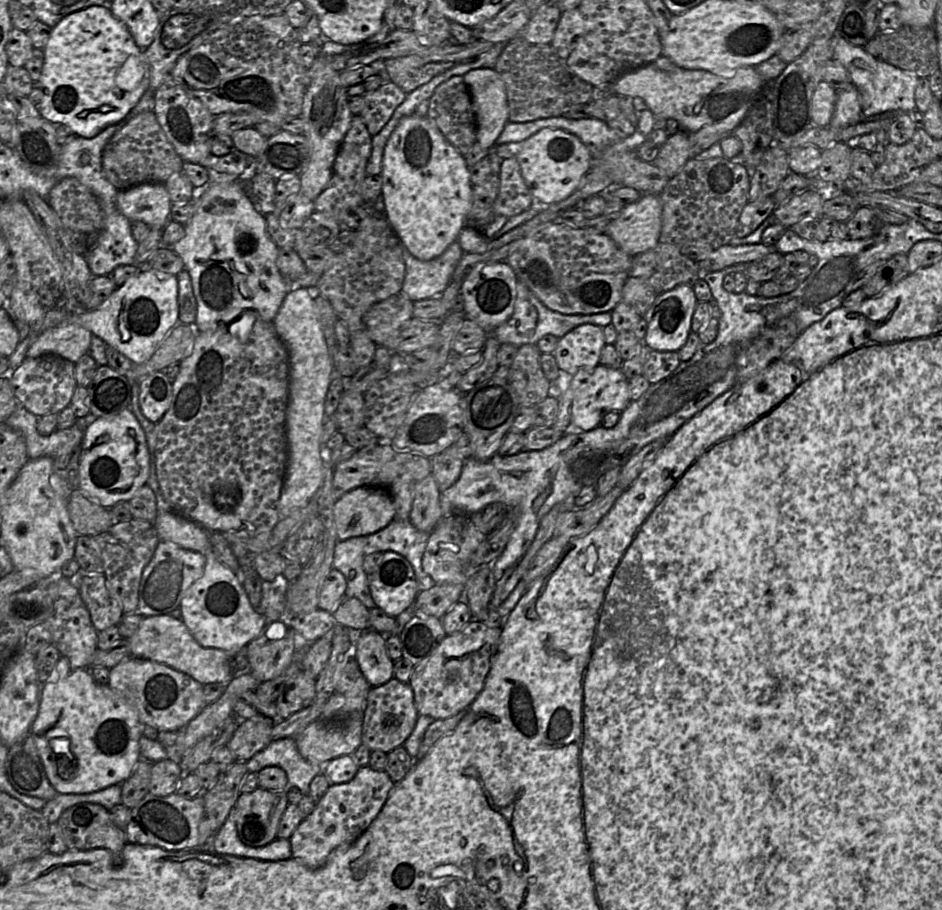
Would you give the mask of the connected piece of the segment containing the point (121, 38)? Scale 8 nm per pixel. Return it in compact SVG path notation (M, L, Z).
M90 6L64 17L52 28L44 50L44 65L39 82L43 98L40 116L52 124L67 125L77 137L93 138L103 129L122 121L149 88L149 64L126 26L110 9Z

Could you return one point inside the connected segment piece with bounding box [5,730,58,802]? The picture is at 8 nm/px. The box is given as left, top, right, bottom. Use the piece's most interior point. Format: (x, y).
(25, 771)

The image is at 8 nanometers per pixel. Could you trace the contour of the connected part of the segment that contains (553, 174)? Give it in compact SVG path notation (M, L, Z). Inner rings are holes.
M543 128L516 147L522 178L535 201L547 207L569 197L593 166L590 150L575 135L561 129Z

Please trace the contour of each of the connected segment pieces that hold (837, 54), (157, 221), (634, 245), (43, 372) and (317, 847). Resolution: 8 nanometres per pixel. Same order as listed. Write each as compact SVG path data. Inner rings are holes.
M836 33L833 36L833 46L833 59L846 68L852 84L860 93L863 117L884 112L908 113L916 109L915 90L919 77L914 72L888 64L879 57L873 57L864 47L852 45Z
M142 183L119 190L116 205L130 221L142 221L151 228L164 229L170 221L172 202L163 183Z
M658 195L642 197L623 207L616 219L609 221L606 233L626 254L633 257L653 249L660 241L662 204Z
M45 354L36 358L26 357L16 370L10 370L9 364L9 380L19 405L22 405L38 417L47 414L59 414L63 409L70 406L74 391L78 386L75 377L75 367L76 363L56 354Z
M369 765L360 767L349 782L331 784L313 812L290 837L292 858L310 869L322 867L338 847L356 841L366 832L381 813L395 785L384 770L377 771Z

